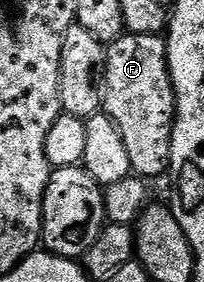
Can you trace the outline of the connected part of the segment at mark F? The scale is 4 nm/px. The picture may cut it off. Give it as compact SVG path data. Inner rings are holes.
M123 33L121 38L106 47L106 81L104 83L104 113L114 122L115 128L128 148L128 165L139 178L153 180L170 169L172 144L170 137L174 131L174 85L170 79L170 65L166 59L165 37L156 34Z

